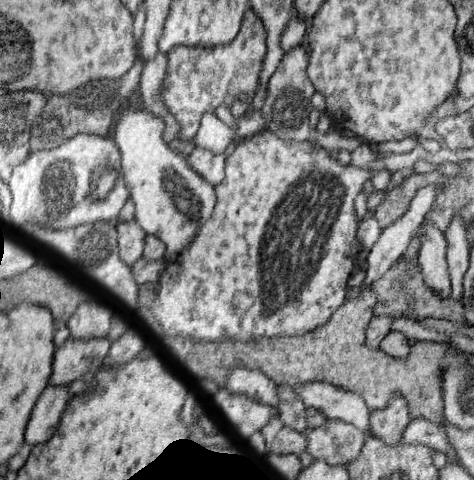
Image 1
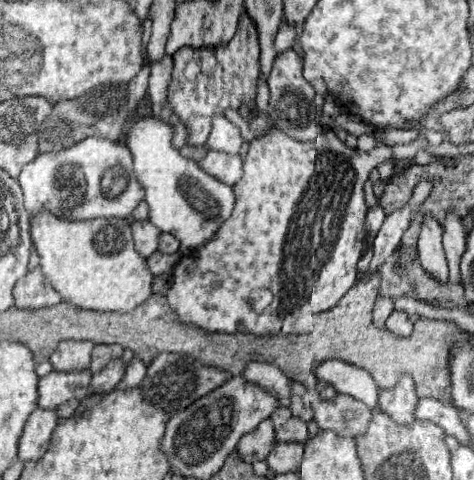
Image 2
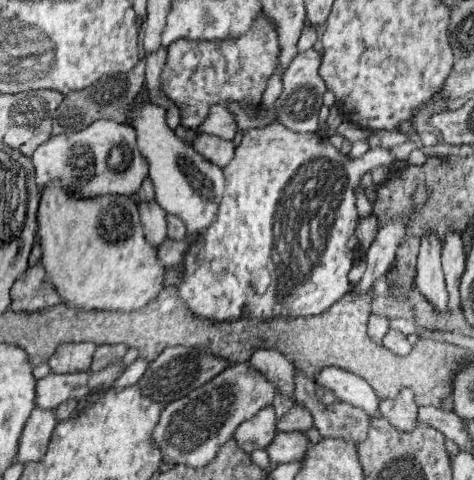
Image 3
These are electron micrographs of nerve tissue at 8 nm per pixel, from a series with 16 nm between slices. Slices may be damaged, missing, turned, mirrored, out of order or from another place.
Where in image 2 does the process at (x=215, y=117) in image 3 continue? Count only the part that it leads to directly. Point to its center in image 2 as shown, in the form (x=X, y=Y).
(x=224, y=136)

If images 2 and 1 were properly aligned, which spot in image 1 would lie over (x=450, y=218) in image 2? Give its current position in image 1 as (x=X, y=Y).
(x=454, y=230)

